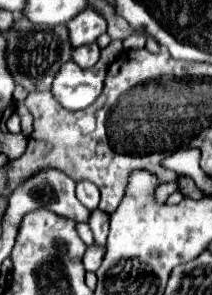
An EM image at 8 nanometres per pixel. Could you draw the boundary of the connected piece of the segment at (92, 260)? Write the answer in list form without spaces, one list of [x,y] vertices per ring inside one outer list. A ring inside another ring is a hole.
[[[90,246],[90,248],[86,248],[86,254],[84,254],[84,258],[82,258],[84,268],[86,268],[88,272],[96,272],[98,266],[102,264],[104,254],[106,254],[106,248],[104,248],[104,246]]]

